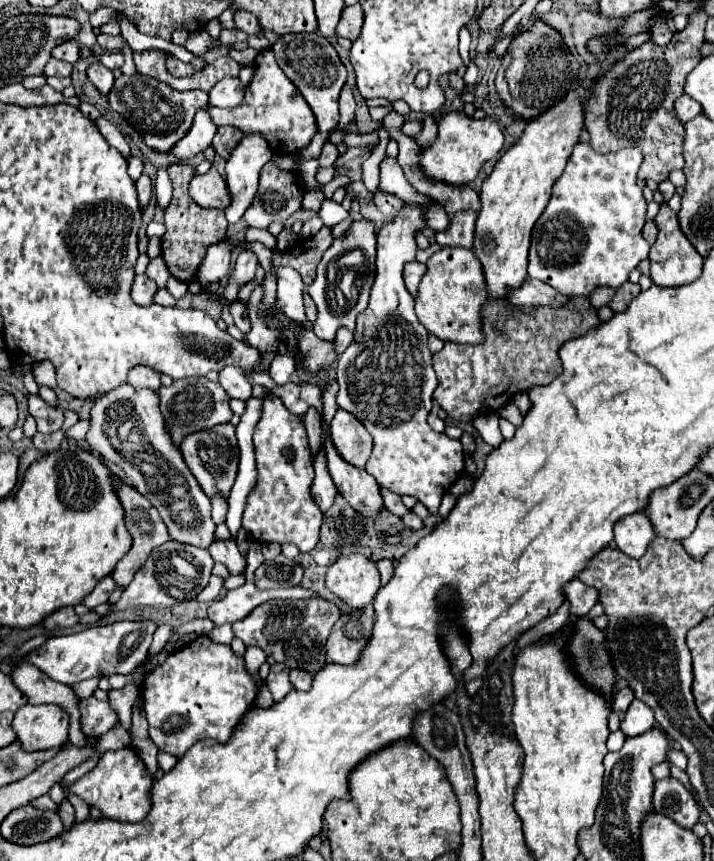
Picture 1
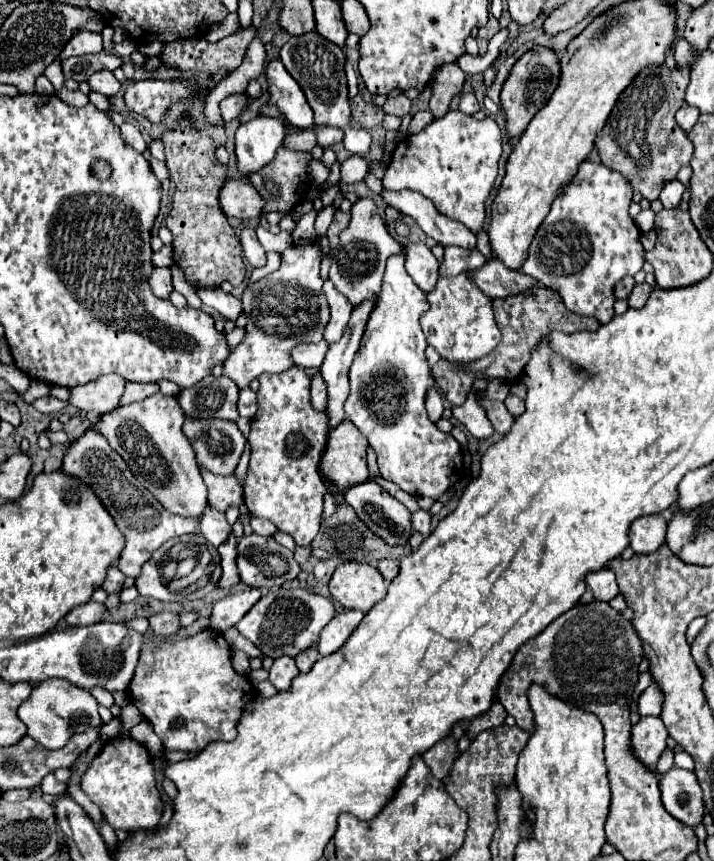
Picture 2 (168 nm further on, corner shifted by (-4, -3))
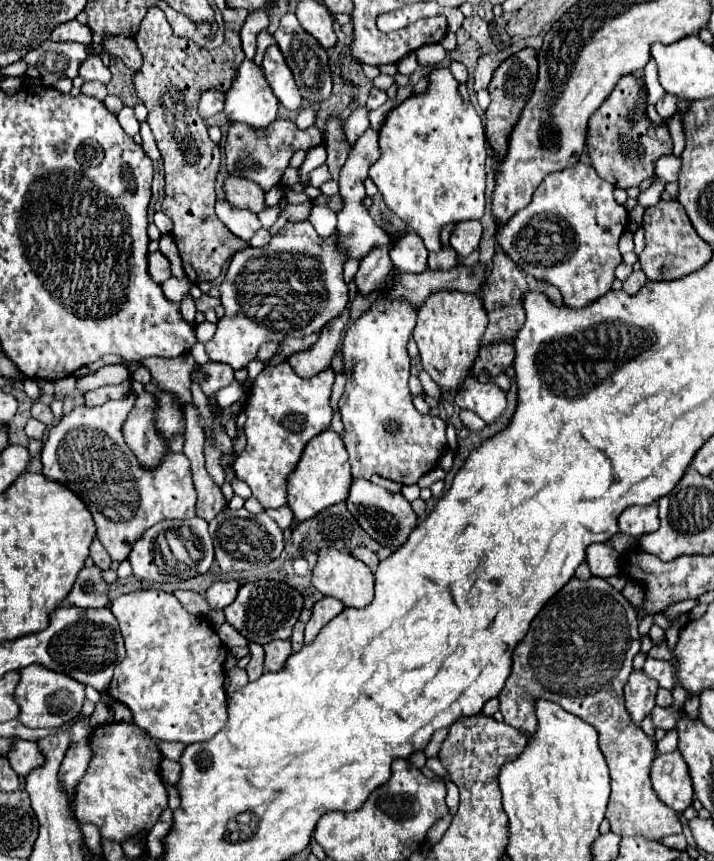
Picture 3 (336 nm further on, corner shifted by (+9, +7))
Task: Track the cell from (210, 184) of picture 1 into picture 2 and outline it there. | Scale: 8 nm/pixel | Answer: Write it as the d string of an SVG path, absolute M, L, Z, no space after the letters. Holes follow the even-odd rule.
M227 180L219 194L219 204L229 218L251 220L257 218L263 210L263 198L259 192L245 180Z

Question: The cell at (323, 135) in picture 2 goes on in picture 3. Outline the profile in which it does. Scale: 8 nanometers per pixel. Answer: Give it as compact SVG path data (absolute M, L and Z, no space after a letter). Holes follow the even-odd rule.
M158 6L148 10L138 34L134 36L144 58L142 68L134 78L134 86L148 108L148 124L156 138L166 172L166 198L162 202L162 212L174 222L172 238L184 262L184 272L194 284L216 280L222 274L226 260L234 252L246 248L246 244L242 244L242 240L238 240L214 212L214 182L220 170L220 148L210 140L208 126L198 114L198 102L206 90L216 88L228 92L230 84L236 80L238 68L244 60L240 30L246 16L248 12L244 8L224 8L224 42L212 50L176 36Z

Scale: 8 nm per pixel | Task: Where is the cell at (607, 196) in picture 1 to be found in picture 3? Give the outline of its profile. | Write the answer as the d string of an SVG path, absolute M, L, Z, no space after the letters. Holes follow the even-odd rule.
M578 162L566 170L546 176L546 180L536 188L528 208L512 216L512 220L508 220L508 224L498 230L496 240L522 270L556 286L562 292L566 306L586 308L610 290L614 282L614 268L622 262L618 240L626 230L628 212L614 200L612 192L614 186L602 180L592 166Z

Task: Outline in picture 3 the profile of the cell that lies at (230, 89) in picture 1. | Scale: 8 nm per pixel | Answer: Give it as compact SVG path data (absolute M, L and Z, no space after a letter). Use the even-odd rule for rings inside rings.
M206 90L206 92L202 94L198 112L200 112L202 118L214 116L214 114L218 114L218 112L224 110L224 102L226 102L224 92L220 92L220 90Z

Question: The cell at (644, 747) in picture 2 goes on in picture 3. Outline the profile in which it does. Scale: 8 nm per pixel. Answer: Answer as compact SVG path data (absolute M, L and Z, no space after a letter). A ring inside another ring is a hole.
M632 672L630 680L624 688L626 692L626 710L630 714L632 724L640 726L642 720L652 712L654 698L656 698L656 690L658 684L654 684L654 680L650 680L648 676L642 676L642 672Z

